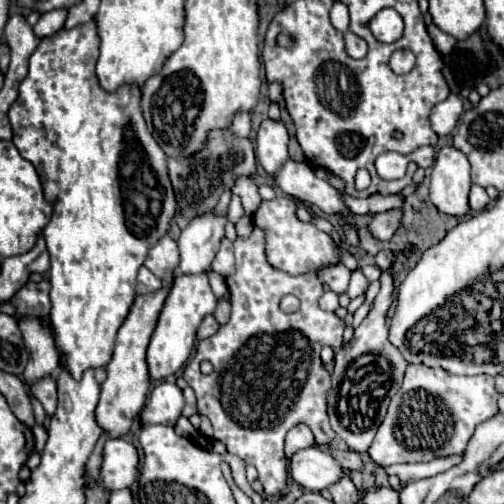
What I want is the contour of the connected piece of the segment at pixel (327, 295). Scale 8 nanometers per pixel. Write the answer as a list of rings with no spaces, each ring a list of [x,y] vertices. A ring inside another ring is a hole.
[[[326,289],[324,295],[320,297],[320,307],[322,307],[324,311],[336,311],[336,309],[340,307],[340,305],[338,305],[338,295],[332,293],[330,289]]]

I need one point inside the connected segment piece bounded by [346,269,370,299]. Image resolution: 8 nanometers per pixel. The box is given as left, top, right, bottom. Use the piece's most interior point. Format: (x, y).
(359, 284)

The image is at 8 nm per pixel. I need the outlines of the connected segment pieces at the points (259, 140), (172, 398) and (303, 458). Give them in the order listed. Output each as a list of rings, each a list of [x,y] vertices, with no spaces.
[[[262,121],[256,137],[256,159],[270,177],[276,177],[284,161],[288,161],[288,131],[282,123]]]
[[[162,381],[158,387],[152,389],[150,401],[142,409],[142,425],[176,425],[178,417],[182,415],[184,395],[176,383]]]
[[[316,447],[298,451],[290,459],[290,475],[308,491],[322,491],[344,477],[342,465],[328,453]]]

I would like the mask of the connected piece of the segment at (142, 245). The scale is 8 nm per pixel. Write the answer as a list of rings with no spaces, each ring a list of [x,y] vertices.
[[[96,21],[74,29],[60,29],[44,37],[30,57],[28,77],[20,83],[20,95],[10,109],[12,141],[20,155],[28,159],[44,185],[46,199],[54,203],[44,239],[50,251],[50,319],[56,331],[56,345],[62,349],[62,367],[80,379],[88,367],[108,365],[112,359],[116,333],[136,297],[136,275],[148,249],[170,231],[176,213],[176,197],[168,177],[166,155],[154,141],[140,109],[140,85],[120,85],[108,93],[96,77],[100,37]]]

